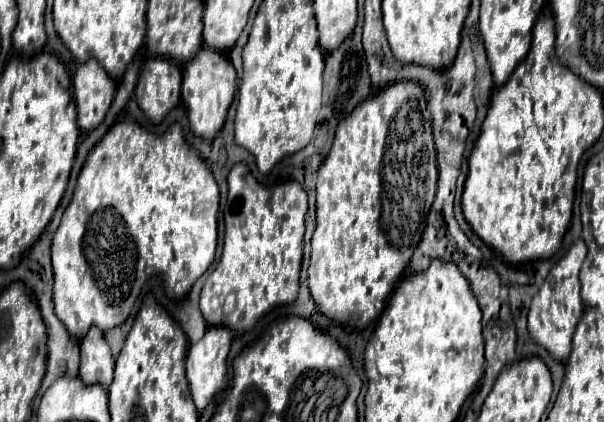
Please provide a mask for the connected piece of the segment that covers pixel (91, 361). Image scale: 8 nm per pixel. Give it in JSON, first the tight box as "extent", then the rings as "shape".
{"extent":[80,328,114,388],"shape":[[[92,328],[80,340],[80,354],[80,380],[86,386],[100,384],[108,388],[114,378],[114,360],[110,354],[110,346],[104,340],[104,334],[98,332],[98,328]]]}

